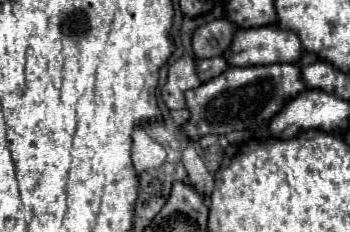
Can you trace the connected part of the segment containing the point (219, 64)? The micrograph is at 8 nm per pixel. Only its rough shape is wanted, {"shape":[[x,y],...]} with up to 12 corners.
{"shape":[[224,57],[196,61],[200,81],[220,75],[228,63]]}

